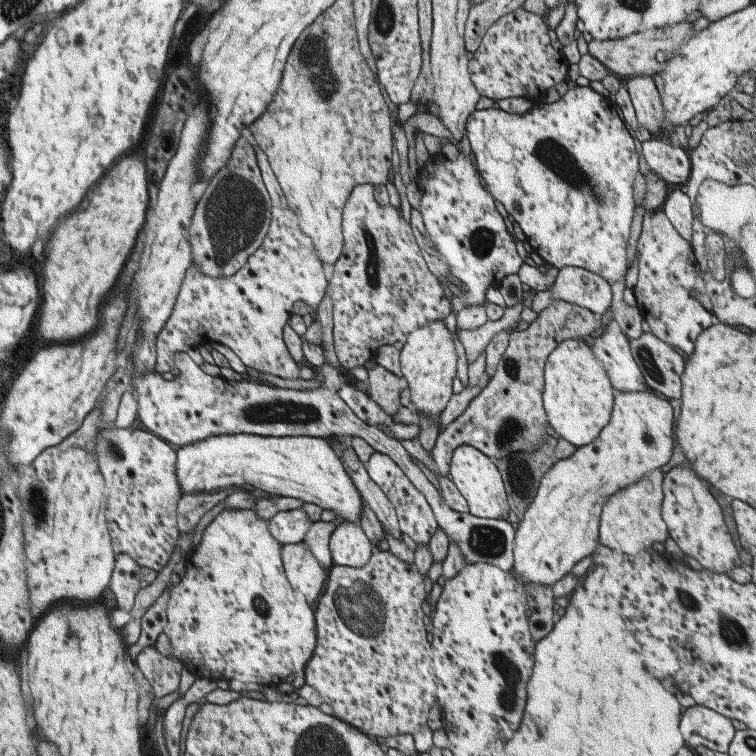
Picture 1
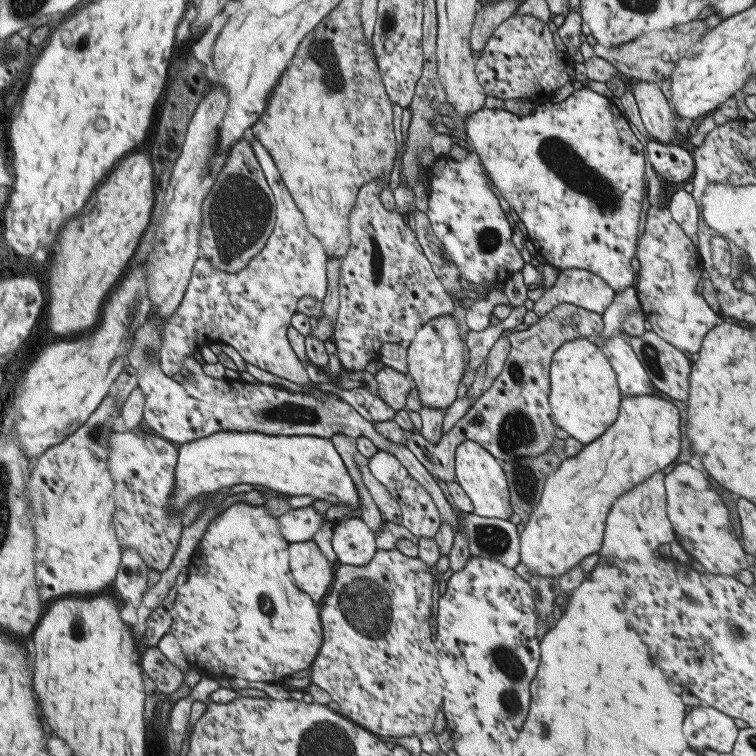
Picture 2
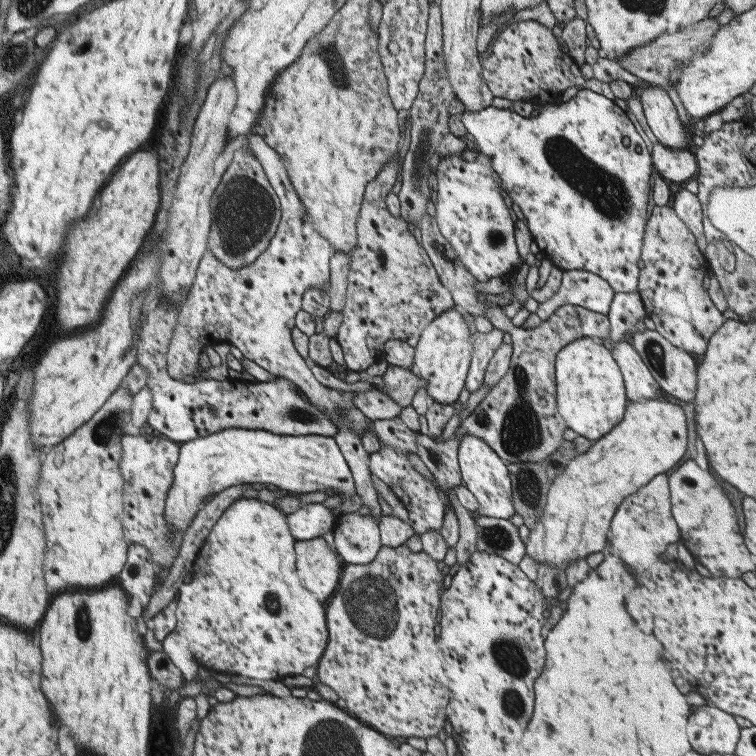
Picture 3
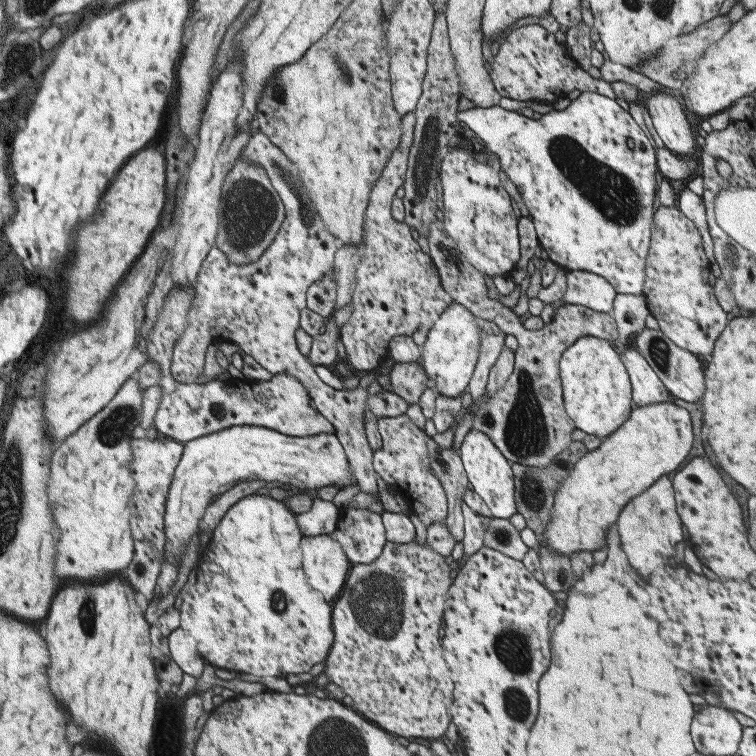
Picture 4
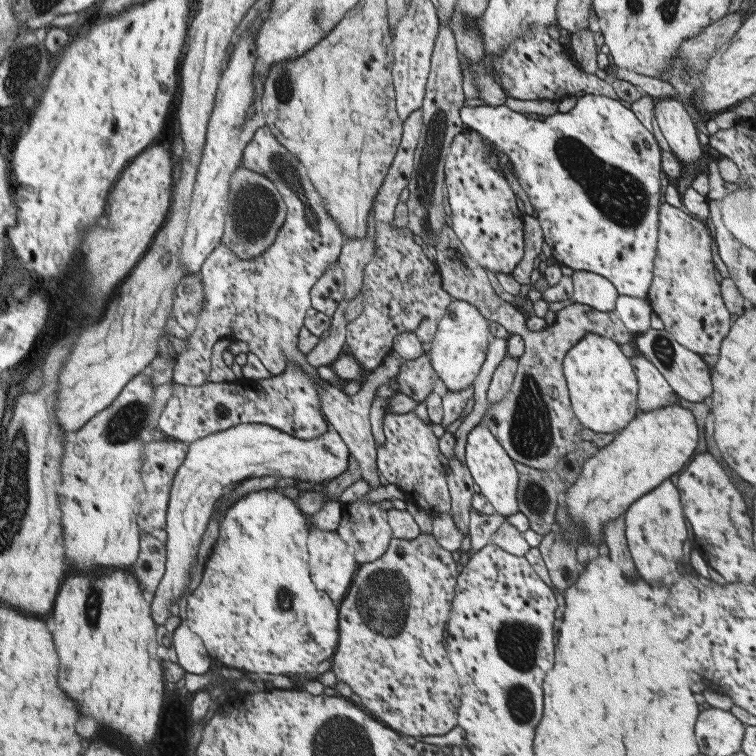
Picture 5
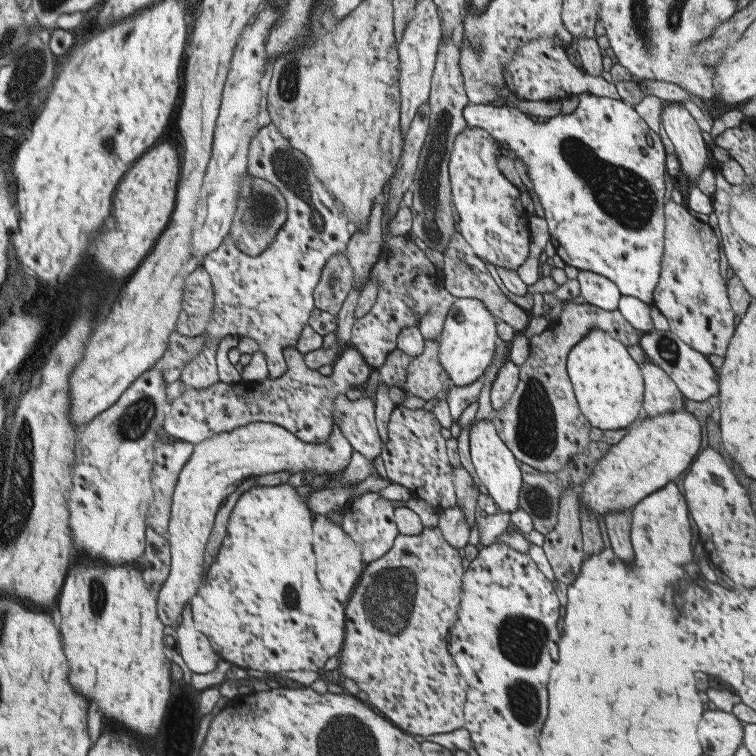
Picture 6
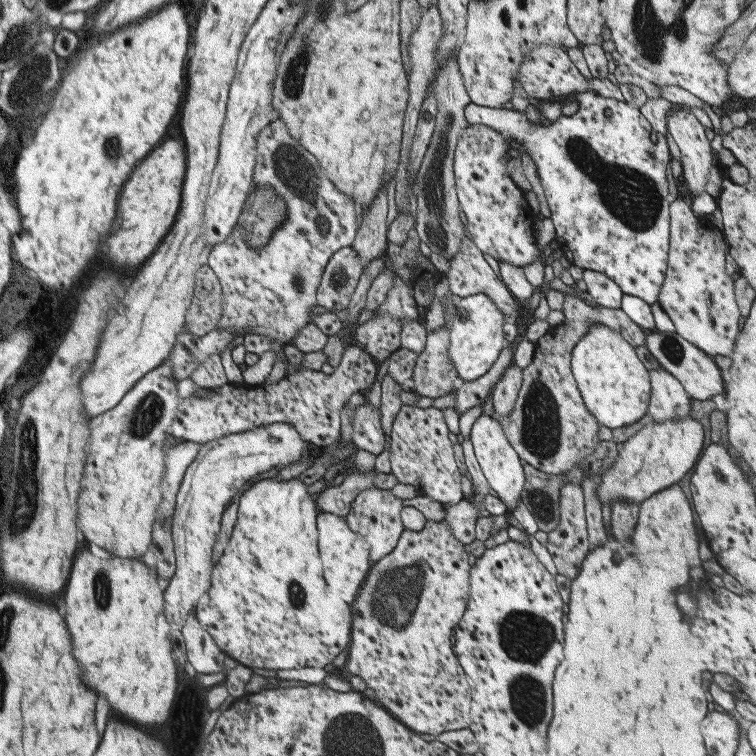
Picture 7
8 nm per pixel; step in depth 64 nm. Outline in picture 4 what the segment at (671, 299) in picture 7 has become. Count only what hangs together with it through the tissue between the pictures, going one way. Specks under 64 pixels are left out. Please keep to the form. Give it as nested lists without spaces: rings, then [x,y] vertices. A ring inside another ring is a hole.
[[[659,206],[649,226],[641,296],[645,298],[649,314],[657,320],[659,330],[675,346],[701,356],[711,354],[715,338],[729,324],[725,318],[727,312],[723,312],[713,298],[713,286],[709,286],[707,276],[709,262],[701,250],[701,238],[693,224],[675,206]]]

